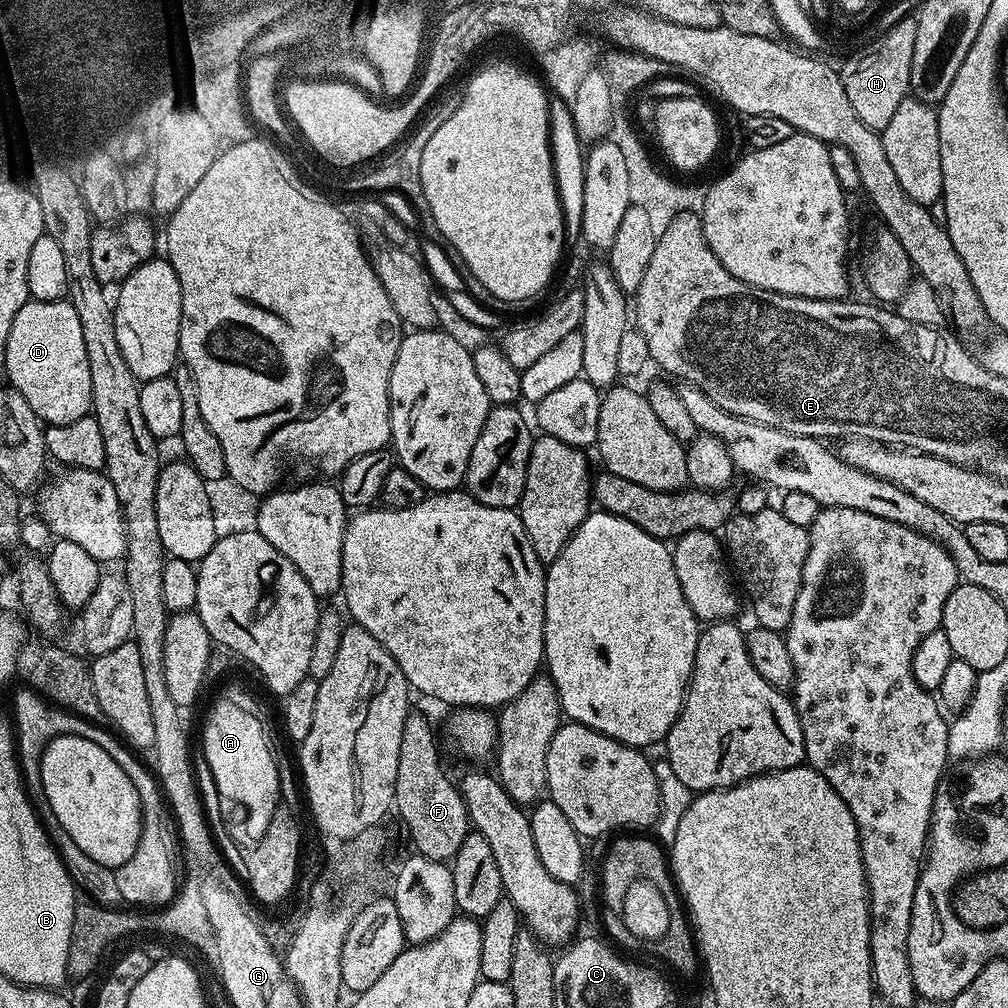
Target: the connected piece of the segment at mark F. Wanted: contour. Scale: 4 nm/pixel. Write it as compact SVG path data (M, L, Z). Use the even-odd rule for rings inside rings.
M416 710L409 711L406 726L402 726L402 747L398 749L398 778L396 779L394 812L400 815L400 820L404 823L413 846L416 847L413 849L419 855L431 860L452 862L470 831L466 802L462 798L459 787L444 773L444 768L440 765L440 748L436 745L432 724Z

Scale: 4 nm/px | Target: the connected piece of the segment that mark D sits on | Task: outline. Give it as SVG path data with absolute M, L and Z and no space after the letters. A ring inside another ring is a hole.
M29 298L28 301L26 301L22 306L22 310L18 310L18 314L14 314L14 326L10 326L10 338L6 342L6 362L2 368L3 371L8 371L7 383L15 388L18 394L22 394L22 398L26 398L26 402L30 402L30 410L34 410L36 417L38 417L38 419L45 425L74 422L78 418L89 415L92 411L90 362L86 358L86 342L82 339L82 326L78 322L78 313L75 312L74 306L68 303L67 299L33 300Z

